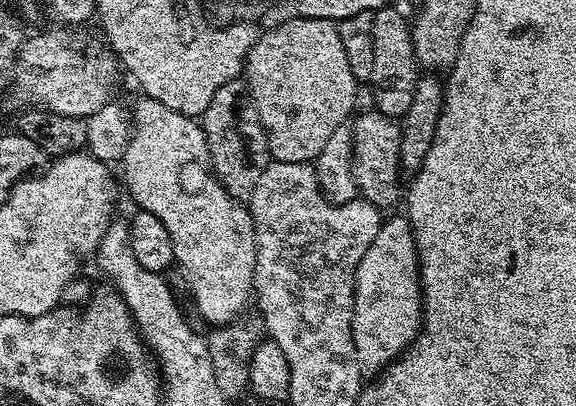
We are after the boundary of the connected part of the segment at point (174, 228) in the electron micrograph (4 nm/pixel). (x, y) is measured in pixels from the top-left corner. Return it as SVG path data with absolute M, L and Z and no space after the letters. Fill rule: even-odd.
M141 96L139 100L140 102L136 105L136 113L134 109L134 132L131 141L129 141L126 147L122 162L122 168L124 168L124 185L128 188L129 195L140 204L137 206L143 212L162 219L166 231L170 231L170 239L174 243L174 262L184 273L187 292L189 294L192 292L192 301L196 304L195 312L209 326L228 325L249 308L249 306L247 307L248 296L253 296L254 293L254 282L256 279L256 236L254 235L252 215L243 204L238 203L235 197L231 197L224 190L220 185L220 180L212 172L212 160L208 154L208 144L204 138L201 122L182 115L178 111L170 111L170 107L166 107L166 103L158 103L146 96Z

